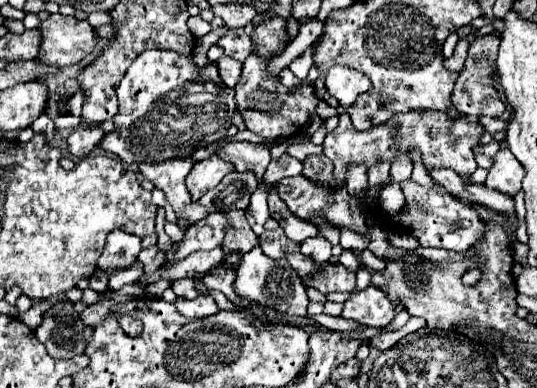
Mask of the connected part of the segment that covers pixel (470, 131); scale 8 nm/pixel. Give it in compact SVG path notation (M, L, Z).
M409 110L395 114L391 120L373 126L371 130L359 132L353 128L351 118L347 114L339 116L339 124L335 130L331 130L323 142L325 156L333 160L333 182L335 186L345 186L347 180L347 166L351 164L363 164L367 168L387 160L393 162L393 156L397 152L411 154L413 150L419 150L423 166L427 170L435 168L451 168L455 170L463 182L469 182L469 176L475 172L475 154L473 148L479 144L479 138L485 134L485 128L479 124L477 118L471 116L459 116L451 118L447 112L439 110Z

